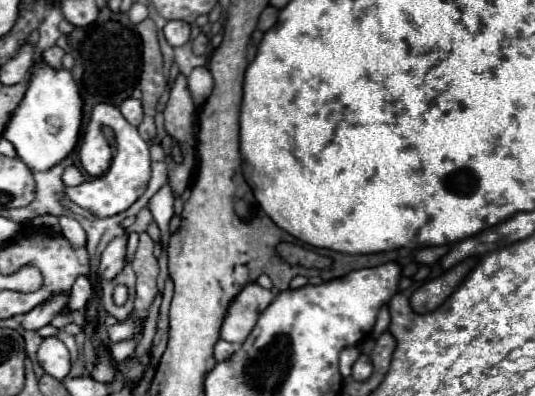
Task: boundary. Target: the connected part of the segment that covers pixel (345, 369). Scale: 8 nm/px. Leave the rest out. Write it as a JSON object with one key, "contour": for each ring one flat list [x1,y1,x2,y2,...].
{"contour":[[344,348,342,350,342,354,340,354,340,374,346,378,346,376,350,376,350,372,352,372,352,364,358,360,358,356,360,356,360,350,358,348]]}

